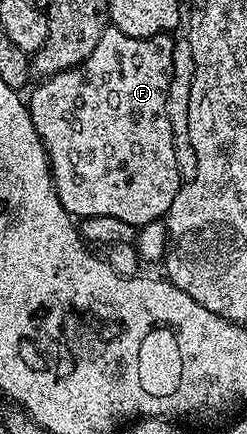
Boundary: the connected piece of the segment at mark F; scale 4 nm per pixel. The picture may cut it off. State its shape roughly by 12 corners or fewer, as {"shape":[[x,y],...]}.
{"shape":[[108,27],[28,97],[75,219],[165,218],[175,38]]}

